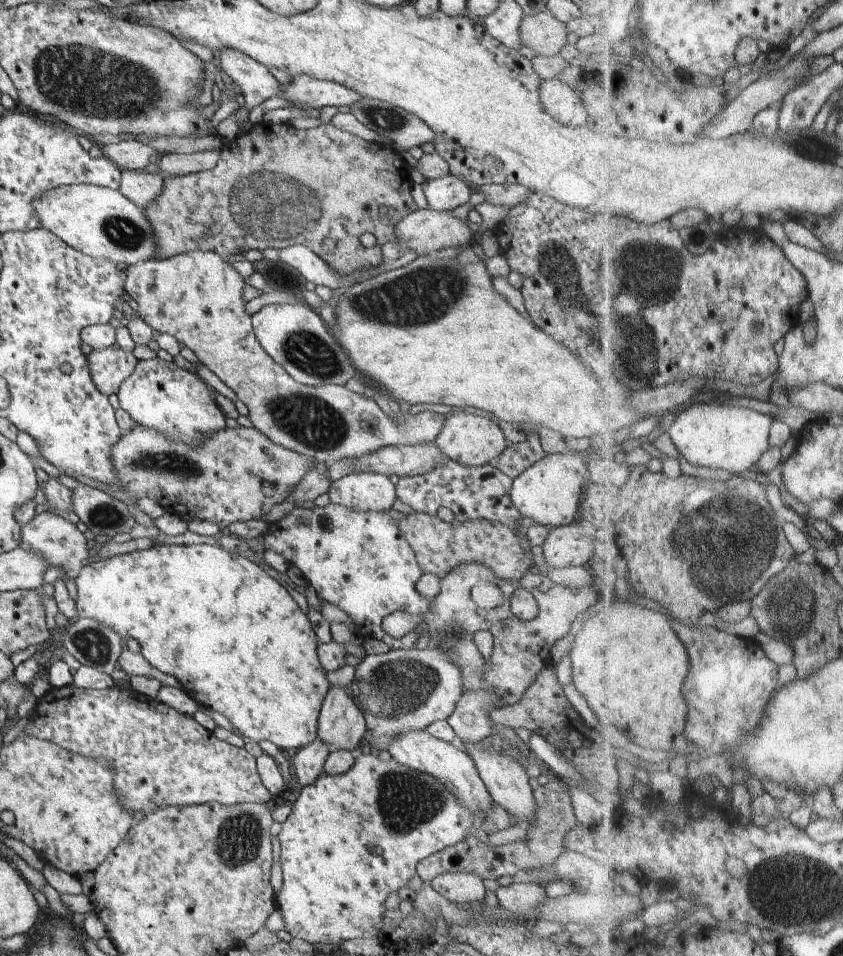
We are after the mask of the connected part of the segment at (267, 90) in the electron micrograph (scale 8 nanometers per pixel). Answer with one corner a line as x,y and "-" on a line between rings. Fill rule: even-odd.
224,48
218,56
221,60
221,70
240,86
245,100
244,107
249,111
264,100
280,94
280,83
270,74
267,66
250,58
248,54

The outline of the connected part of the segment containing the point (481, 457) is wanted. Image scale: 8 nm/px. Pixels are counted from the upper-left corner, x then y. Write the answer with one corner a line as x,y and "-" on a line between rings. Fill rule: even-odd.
464,411
446,415
442,431
435,441
437,448
446,457
466,467
480,467
494,463
504,453
508,443
497,421
492,422
482,414

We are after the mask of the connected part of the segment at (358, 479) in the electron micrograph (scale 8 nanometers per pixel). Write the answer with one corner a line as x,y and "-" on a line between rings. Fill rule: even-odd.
359,472
332,481
328,490
332,503
356,513
384,512
396,502
396,485
389,477

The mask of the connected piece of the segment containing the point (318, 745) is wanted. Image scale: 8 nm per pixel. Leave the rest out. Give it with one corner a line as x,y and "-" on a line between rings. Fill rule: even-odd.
318,738
296,752
291,763
294,765
296,780
301,786
312,784
324,774
324,765
328,755
328,746
322,744

